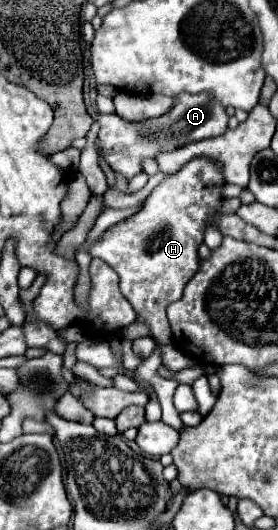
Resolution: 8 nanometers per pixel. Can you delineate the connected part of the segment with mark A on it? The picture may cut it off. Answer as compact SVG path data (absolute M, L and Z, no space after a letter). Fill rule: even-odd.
M181 93L179 97L173 99L173 109L161 117L155 119L145 119L145 121L125 121L119 115L99 115L99 141L103 145L105 161L113 171L123 173L125 177L133 177L143 171L143 159L155 159L157 153L163 153L165 149L179 149L181 145L201 141L201 139L211 139L219 137L221 133L227 131L227 113L223 105L213 101L207 93L199 95L189 95Z

